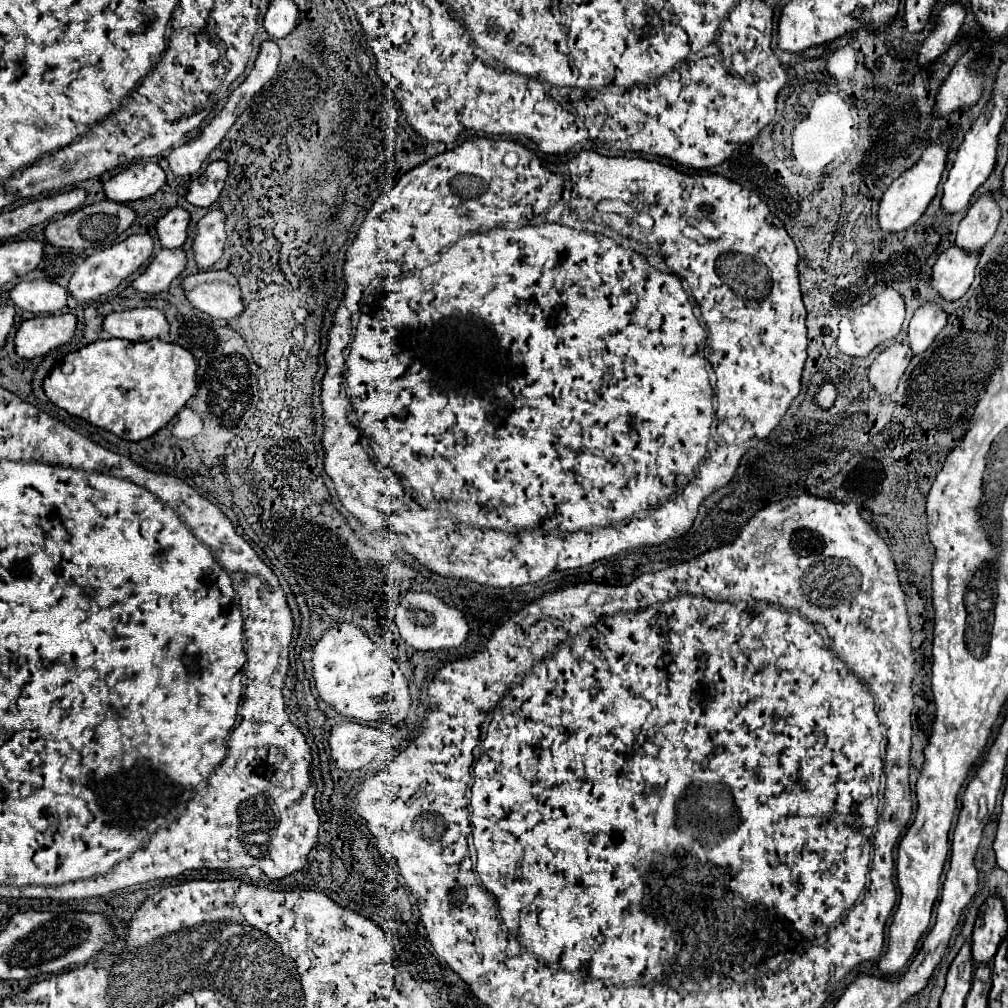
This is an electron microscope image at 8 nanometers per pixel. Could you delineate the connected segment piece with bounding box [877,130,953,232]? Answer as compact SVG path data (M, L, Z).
M953 130L939 136L939 140L935 144L931 144L921 160L909 168L907 172L903 172L889 188L887 192L883 194L881 198L881 204L879 204L879 214L877 214L877 220L879 220L879 226L883 232L901 232L901 230L907 230L911 228L921 216L923 212L927 210L929 202L933 200L935 192L937 192L937 184L941 180L941 174L943 174L943 168L945 168L945 162L947 162L947 148L951 144L951 136L953 136Z

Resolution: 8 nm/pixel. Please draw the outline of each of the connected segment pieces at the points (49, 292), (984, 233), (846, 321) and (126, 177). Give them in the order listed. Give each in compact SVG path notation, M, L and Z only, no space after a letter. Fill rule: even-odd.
M49 280L19 282L9 292L15 306L33 314L55 314L67 304L67 290Z
M991 196L975 198L959 224L955 244L965 252L983 250L983 246L993 238L999 220L1001 212Z
M885 290L883 294L877 294L869 304L865 304L859 310L847 314L839 322L841 332L839 332L839 338L837 338L837 348L839 348L841 354L863 358L863 356L871 354L875 346L897 338L897 334L901 332L903 320L905 320L905 302L903 302L903 298L895 290Z
M143 162L125 168L121 174L105 182L105 194L113 202L133 202L139 198L153 196L161 190L165 182L167 178L159 164Z

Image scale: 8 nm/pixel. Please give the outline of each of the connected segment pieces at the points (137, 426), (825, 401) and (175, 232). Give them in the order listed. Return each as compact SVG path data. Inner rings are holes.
M109 338L109 340L91 342L81 350L67 354L63 362L55 366L45 378L43 390L53 404L67 410L69 414L79 416L91 422L93 426L109 430L125 440L137 442L161 430L167 422L171 422L171 418L175 418L187 406L187 402L197 392L195 372L197 372L197 364L193 354L181 348L179 344L161 342L161 340L129 342L121 338Z
M825 382L825 384L821 386L819 394L817 394L817 404L819 404L819 406L823 406L823 408L829 408L829 406L833 404L835 396L837 396L837 392L835 392L835 386L833 386L831 382Z
M175 206L157 222L157 236L163 248L181 248L189 236L191 216L187 210Z

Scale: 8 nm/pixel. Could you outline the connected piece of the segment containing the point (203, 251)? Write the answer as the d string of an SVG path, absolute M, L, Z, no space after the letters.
M209 210L197 224L197 236L193 242L195 262L207 270L223 254L227 234L225 234L225 214L221 210Z

